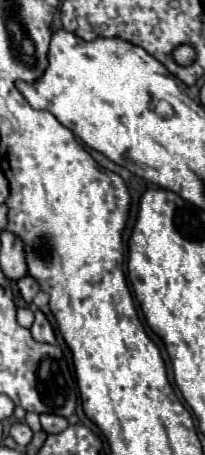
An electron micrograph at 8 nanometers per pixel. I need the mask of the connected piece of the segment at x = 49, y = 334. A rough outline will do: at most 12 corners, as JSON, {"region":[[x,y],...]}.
{"region":[[40,309],[30,331],[36,341],[56,343],[50,321]]}

